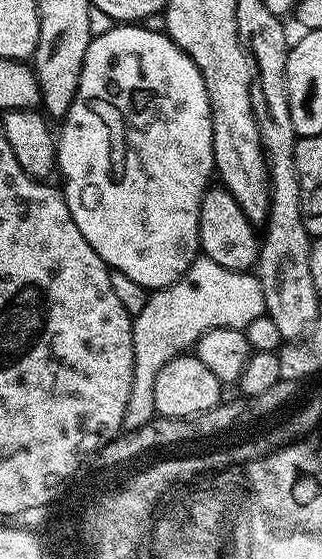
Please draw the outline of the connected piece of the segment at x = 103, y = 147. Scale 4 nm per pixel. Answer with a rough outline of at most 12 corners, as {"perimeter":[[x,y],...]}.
{"perimeter":[[165,32],[91,36],[61,192],[163,289],[215,176],[204,79]]}

